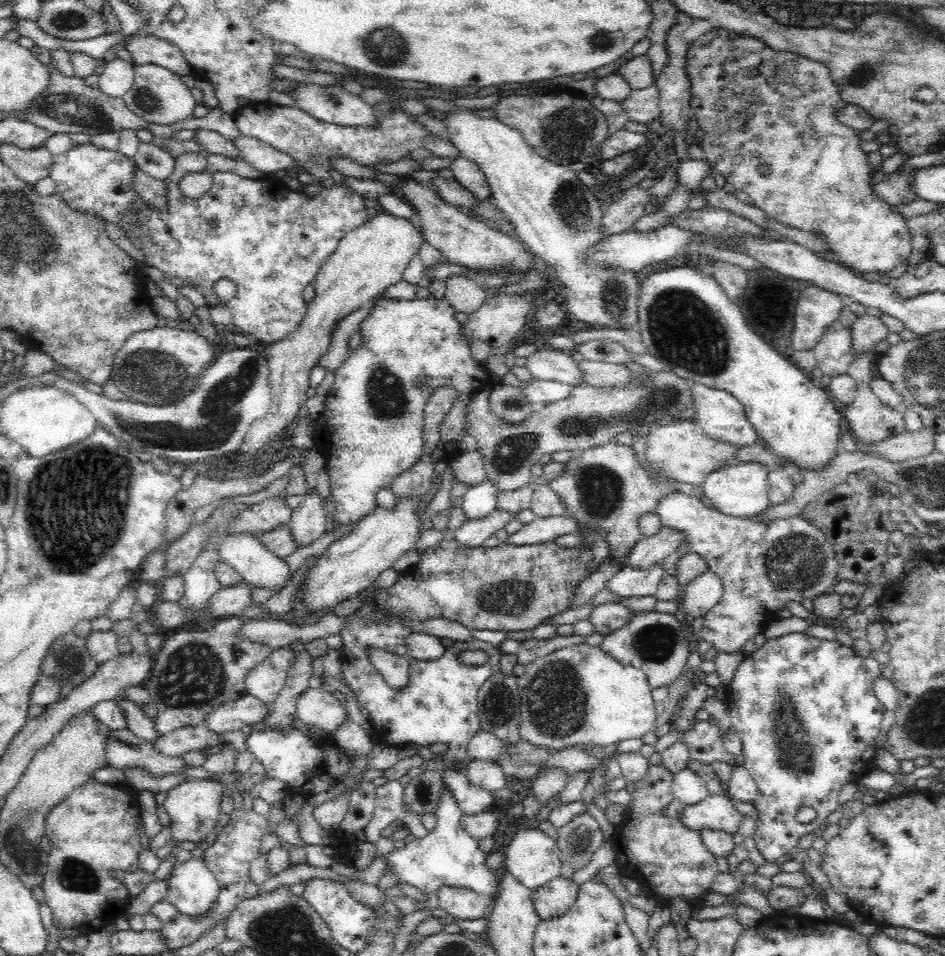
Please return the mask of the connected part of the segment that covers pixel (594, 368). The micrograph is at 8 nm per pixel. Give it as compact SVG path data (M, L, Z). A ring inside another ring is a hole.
M582 359L578 363L578 369L582 373L582 382L578 386L620 386L630 380L630 369L620 364L610 362L596 362Z

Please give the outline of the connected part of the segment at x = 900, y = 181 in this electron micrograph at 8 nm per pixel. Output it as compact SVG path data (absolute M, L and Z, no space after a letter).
M914 169L905 170L901 174L894 171L884 175L883 180L873 186L873 194L890 206L917 200L916 194L909 186L913 178L912 174L914 174Z

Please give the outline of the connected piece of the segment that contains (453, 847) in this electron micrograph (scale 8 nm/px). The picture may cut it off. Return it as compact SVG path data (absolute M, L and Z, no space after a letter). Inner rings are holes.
M440 778L440 798L434 810L436 826L424 838L415 839L402 849L394 849L388 855L388 867L384 875L379 878L378 886L383 891L398 882L408 882L410 886L422 890L426 894L435 892L440 886L460 886L471 888L478 894L483 894L492 903L494 896L498 896L498 878L494 872L485 866L484 853L478 849L478 841L470 837L462 828L461 818L465 815L459 807L454 794Z

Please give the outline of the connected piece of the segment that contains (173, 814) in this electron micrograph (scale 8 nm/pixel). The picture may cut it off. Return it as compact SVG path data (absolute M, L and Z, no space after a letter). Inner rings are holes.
M194 778L167 791L162 809L170 817L171 838L174 842L187 840L195 843L213 832L212 828L223 819L220 809L222 789L223 785L217 781Z

